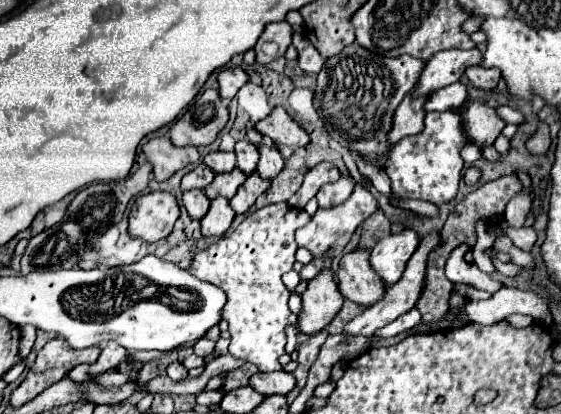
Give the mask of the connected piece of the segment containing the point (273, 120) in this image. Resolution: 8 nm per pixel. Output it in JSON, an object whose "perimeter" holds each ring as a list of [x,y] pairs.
{"perimeter":[[[274,108],[270,116],[266,116],[264,120],[256,122],[254,128],[262,134],[262,136],[270,136],[274,140],[274,144],[278,146],[280,154],[284,158],[290,158],[290,154],[300,148],[306,146],[310,142],[308,134],[286,114],[284,108]]]}

